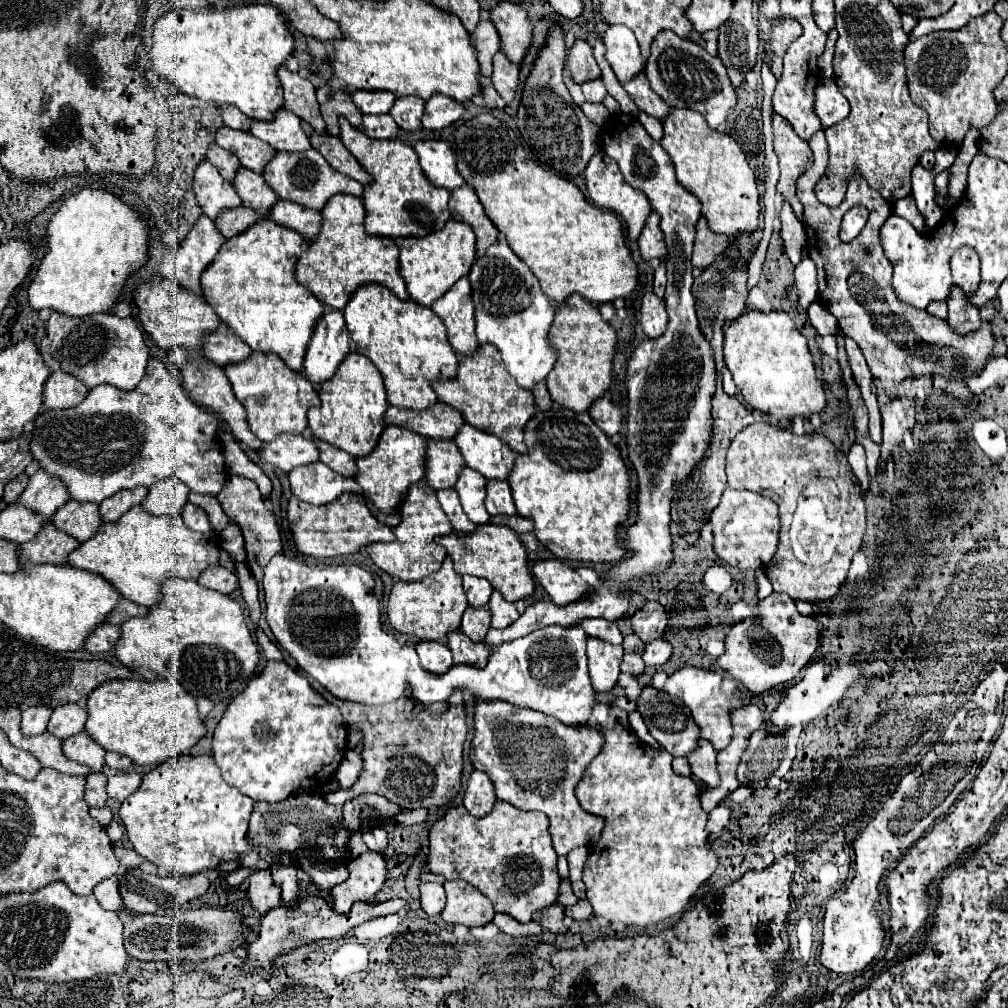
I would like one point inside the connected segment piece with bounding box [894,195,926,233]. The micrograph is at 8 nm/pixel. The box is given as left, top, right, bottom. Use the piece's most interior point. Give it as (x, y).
(906, 207)

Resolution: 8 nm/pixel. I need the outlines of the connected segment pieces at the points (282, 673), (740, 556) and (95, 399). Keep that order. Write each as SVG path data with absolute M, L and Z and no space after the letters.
M266 661L262 673L248 679L246 689L234 697L220 719L214 741L212 755L222 771L228 785L236 787L242 795L252 801L278 803L302 789L320 789L336 773L346 751L346 725L340 709L328 703L318 691L314 691L304 675L292 669L284 661Z
M728 487L720 505L712 511L710 523L714 529L714 551L726 565L736 569L760 569L772 561L780 531L778 507L772 499L752 491L736 491Z
M152 357L148 367L154 367L154 373L146 373L132 391L122 391L114 385L98 385L80 405L48 411L34 419L32 455L44 471L58 475L68 485L72 499L80 503L102 503L122 489L132 489L138 485L150 487L168 477L178 477L188 485L190 491L198 495L220 495L228 473L216 433L220 425L218 415L192 401L182 387L182 379L174 375L162 361Z

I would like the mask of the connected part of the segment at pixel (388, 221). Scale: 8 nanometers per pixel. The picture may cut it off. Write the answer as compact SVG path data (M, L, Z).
M340 119L342 143L358 159L358 163L374 177L372 185L364 187L364 207L366 207L366 231L380 237L424 237L428 233L440 231L446 221L452 217L448 209L450 191L440 189L426 181L424 171L420 169L416 151L402 143L400 139L380 141L370 139L348 121Z

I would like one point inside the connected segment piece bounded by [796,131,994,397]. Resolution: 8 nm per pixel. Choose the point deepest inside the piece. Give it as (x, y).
(899, 341)

